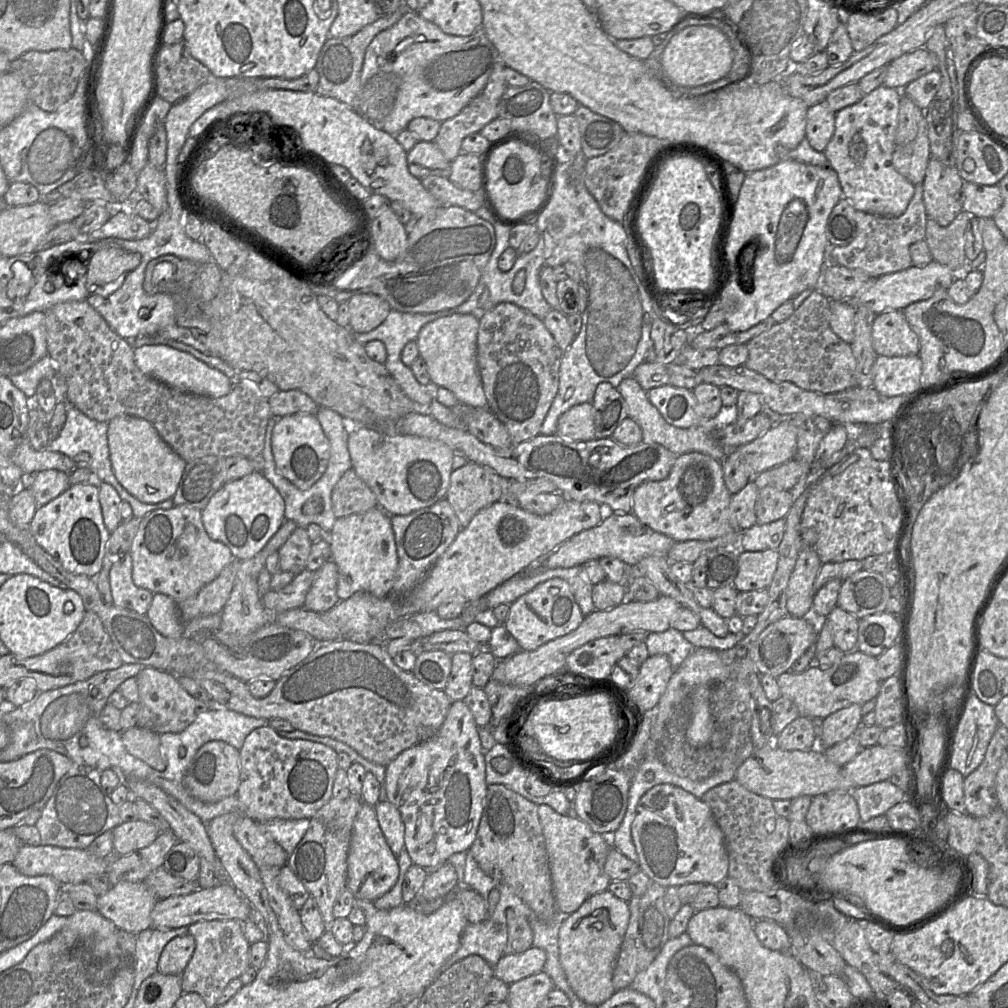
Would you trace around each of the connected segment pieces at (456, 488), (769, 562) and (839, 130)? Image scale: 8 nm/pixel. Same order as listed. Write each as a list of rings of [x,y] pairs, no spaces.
[[[468,461],[452,471],[445,498],[464,528],[475,514],[499,501],[501,496],[501,476],[488,467]]]
[[[738,551],[738,573],[733,584],[735,589],[738,592],[768,590],[777,569],[778,551]]]
[[[881,85],[859,102],[836,112],[835,131],[824,154],[838,175],[843,198],[857,211],[898,217],[914,195],[915,185],[893,165],[901,90]]]

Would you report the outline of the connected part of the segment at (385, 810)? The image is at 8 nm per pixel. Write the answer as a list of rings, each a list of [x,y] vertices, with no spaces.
[[[388,800],[379,801],[374,808],[386,842],[398,859],[400,852],[405,847],[405,826],[401,814]]]

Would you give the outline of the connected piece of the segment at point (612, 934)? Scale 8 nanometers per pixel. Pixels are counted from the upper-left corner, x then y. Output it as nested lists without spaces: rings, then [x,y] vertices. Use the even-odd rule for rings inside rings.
[[[609,890],[592,895],[575,912],[563,917],[558,936],[559,961],[569,986],[586,1004],[599,1006],[615,993],[613,971],[629,917],[628,902]]]

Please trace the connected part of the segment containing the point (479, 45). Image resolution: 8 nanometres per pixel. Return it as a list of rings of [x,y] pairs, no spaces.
[[[409,10],[368,45],[361,87],[351,108],[394,136],[417,117],[443,122],[457,115],[482,91],[497,61],[499,53],[483,26],[469,36],[446,34]]]

